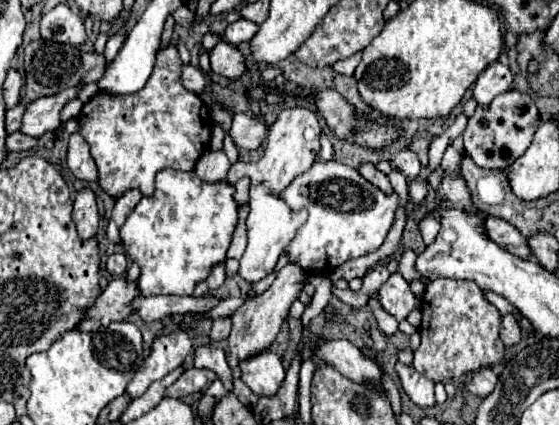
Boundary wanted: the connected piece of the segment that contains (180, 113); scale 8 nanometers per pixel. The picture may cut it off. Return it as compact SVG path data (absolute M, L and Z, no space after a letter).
M176 46L162 48L156 56L154 72L148 80L148 84L130 96L110 96L104 92L98 92L90 102L84 104L78 122L80 122L80 134L90 146L90 154L98 168L98 184L100 188L112 196L118 198L126 190L138 188L144 196L154 194L154 182L156 174L172 168L180 172L192 172L196 160L206 152L210 144L210 132L212 132L212 116L208 106L202 102L202 98L194 92L188 92L180 82L180 68L182 60L176 50Z

